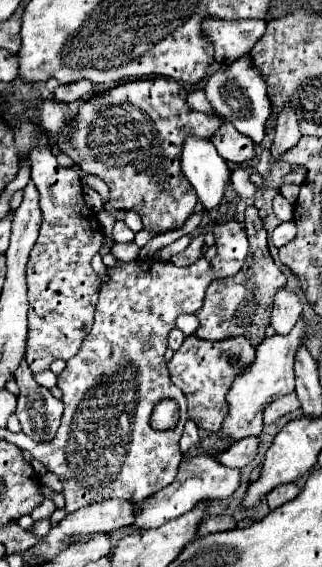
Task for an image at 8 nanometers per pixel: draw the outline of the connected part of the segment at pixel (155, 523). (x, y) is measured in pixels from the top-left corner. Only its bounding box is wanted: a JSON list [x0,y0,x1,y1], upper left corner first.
[131,445,241,529]

